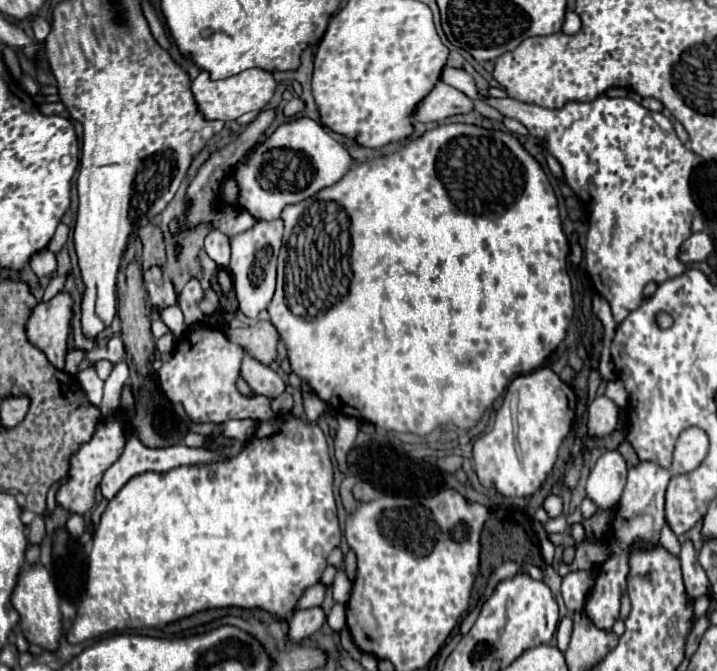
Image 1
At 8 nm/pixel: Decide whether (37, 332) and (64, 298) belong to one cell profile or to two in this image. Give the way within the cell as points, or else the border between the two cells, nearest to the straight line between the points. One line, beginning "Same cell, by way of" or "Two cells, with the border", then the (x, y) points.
Same cell, by way of (41, 332)

